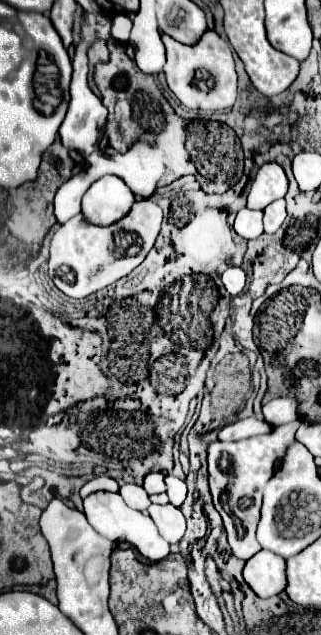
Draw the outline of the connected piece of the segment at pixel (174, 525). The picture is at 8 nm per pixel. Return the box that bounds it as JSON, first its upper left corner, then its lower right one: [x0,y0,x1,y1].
[149,504,185,544]

